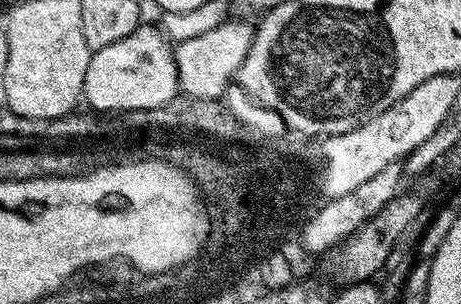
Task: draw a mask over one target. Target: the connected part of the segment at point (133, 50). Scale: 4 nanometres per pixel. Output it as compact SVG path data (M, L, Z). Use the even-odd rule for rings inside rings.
M140 26L121 42L92 52L89 70L85 70L82 99L88 100L97 112L145 111L165 105L174 98L178 87L175 54L167 36L158 27Z

